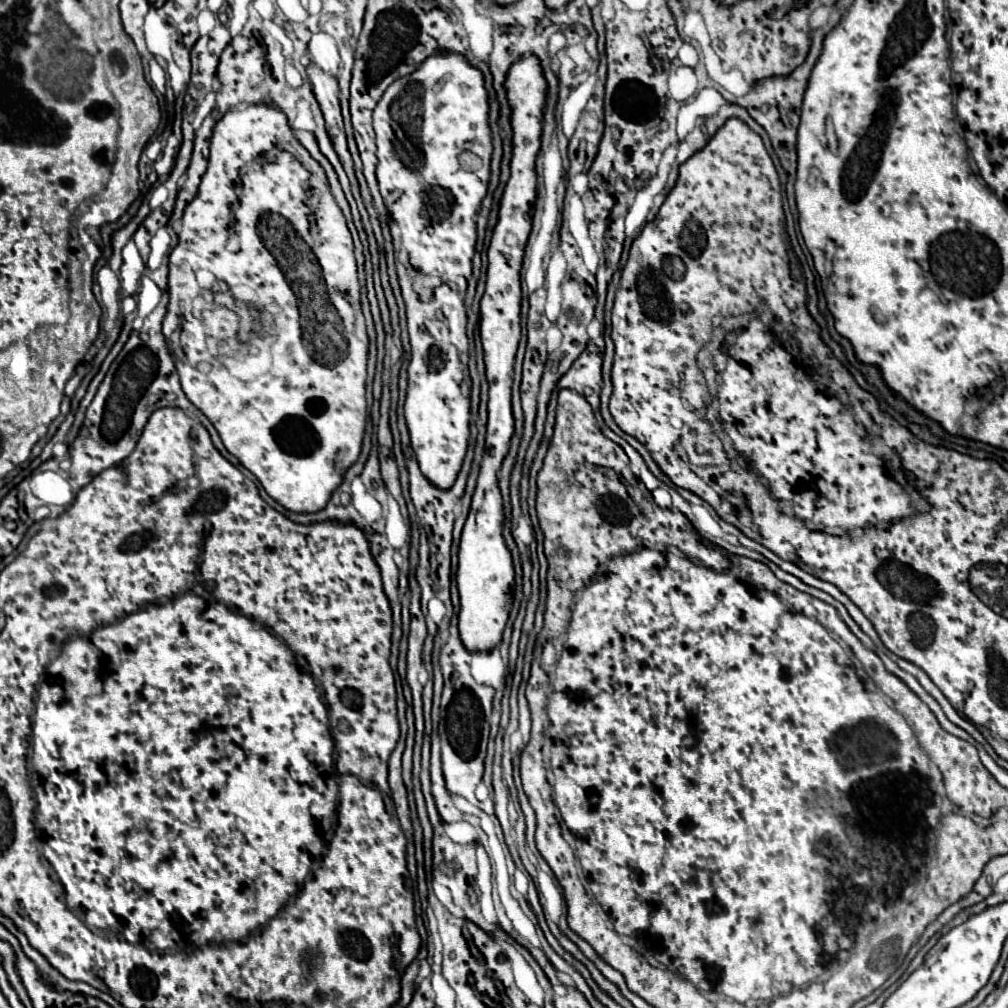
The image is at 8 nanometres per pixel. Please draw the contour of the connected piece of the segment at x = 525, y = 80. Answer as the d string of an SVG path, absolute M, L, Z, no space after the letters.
M527 56L517 60L505 80L507 102L511 106L511 128L513 128L513 154L511 162L535 162L539 146L541 146L541 122L543 122L543 106L545 106L545 92L547 82L543 78L541 64L535 56Z

